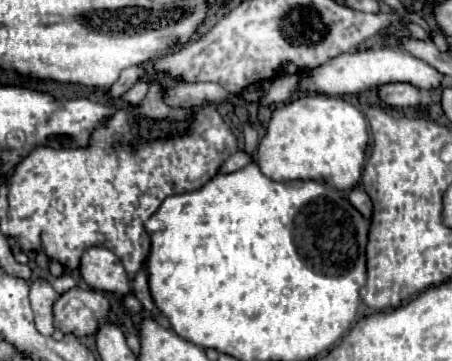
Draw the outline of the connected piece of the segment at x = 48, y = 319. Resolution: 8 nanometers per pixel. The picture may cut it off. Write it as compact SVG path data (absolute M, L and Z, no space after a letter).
M34 282L30 286L30 302L32 302L32 310L34 310L34 322L36 322L36 330L44 336L52 336L54 326L52 326L52 304L58 300L58 292L54 292L54 288L48 282Z

